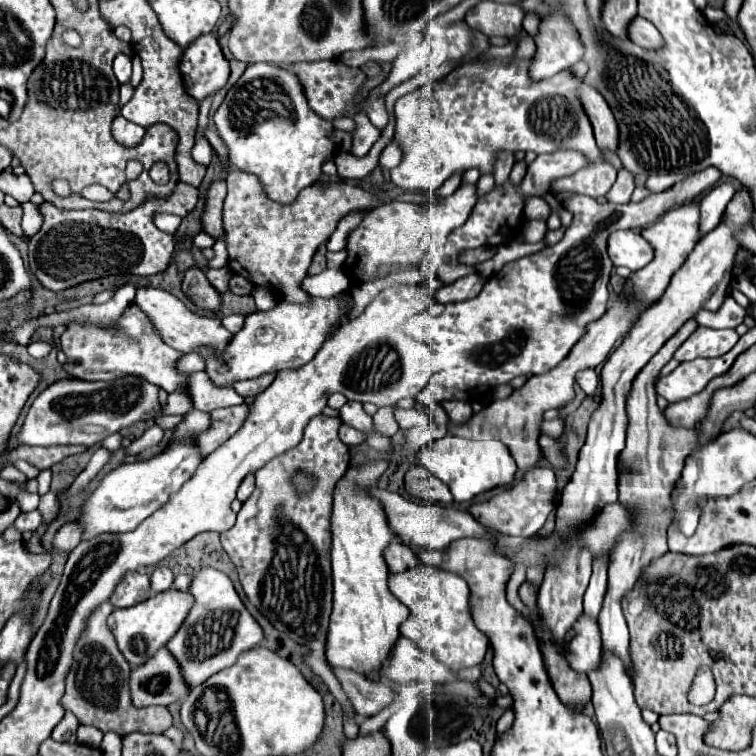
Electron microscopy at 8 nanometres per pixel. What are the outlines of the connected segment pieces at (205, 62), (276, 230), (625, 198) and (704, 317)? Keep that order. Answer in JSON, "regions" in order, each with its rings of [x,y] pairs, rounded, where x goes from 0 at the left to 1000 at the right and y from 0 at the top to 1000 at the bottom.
{"regions":[[[[267,46],[243,65],[238,75],[238,97],[246,123],[259,134],[283,126],[299,112],[304,91],[283,46]]],[[[304,226],[299,242],[296,313],[304,332],[304,356],[312,364],[331,369],[336,377],[347,377],[357,385],[362,382],[362,388],[384,401],[405,401],[410,396],[410,390],[397,382],[397,374],[407,364],[418,329],[434,319],[447,292],[471,274],[492,274],[497,269],[492,255],[458,245],[455,239],[439,239],[431,247],[415,242],[384,271],[357,266],[347,255],[341,237],[331,229]]],[[[823,224],[823,226],[817,229],[817,237],[815,237],[812,247],[804,253],[802,263],[804,263],[807,269],[831,269],[836,253],[839,253],[839,231],[831,229],[828,224]]],[[[968,393],[958,398],[958,403],[942,414],[942,411],[926,411],[918,422],[939,435],[974,435],[987,419],[987,409],[981,409]]]]}

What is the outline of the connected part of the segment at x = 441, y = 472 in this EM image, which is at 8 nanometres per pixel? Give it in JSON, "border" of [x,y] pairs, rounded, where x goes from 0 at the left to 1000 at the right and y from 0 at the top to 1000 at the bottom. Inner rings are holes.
{"border":[[[590,575],[558,591],[553,597],[553,607],[571,628],[585,634],[595,644],[603,665],[624,663],[624,657],[630,657],[632,652],[648,649],[659,642],[672,642],[680,636],[680,626],[683,626],[683,612],[675,604],[672,591],[656,581],[624,583],[603,575]]]}

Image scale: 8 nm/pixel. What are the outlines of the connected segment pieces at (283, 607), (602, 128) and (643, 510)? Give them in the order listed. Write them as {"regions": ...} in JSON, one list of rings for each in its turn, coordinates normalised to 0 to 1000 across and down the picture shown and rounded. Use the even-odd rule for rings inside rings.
{"regions":[[[[418,549],[415,554],[410,554],[410,560],[402,565],[402,578],[399,578],[399,583],[389,591],[389,594],[384,594],[384,597],[378,597],[378,599],[373,599],[373,602],[368,602],[368,604],[362,604],[357,612],[352,612],[352,618],[347,618],[347,620],[341,620],[339,623],[339,647],[336,647],[336,652],[328,657],[328,663],[323,663],[323,668],[320,668],[320,673],[317,673],[317,679],[315,679],[315,687],[312,687],[312,694],[307,697],[307,700],[302,700],[302,702],[296,702],[294,708],[291,708],[291,713],[294,713],[294,724],[296,724],[296,729],[302,731],[302,737],[307,739],[307,745],[312,747],[312,755],[315,755],[315,766],[317,766],[317,771],[320,771],[320,779],[323,779],[323,784],[325,784],[325,790],[328,790],[328,795],[368,832],[368,835],[373,835],[373,837],[378,837],[386,848],[392,848],[392,851],[397,851],[397,853],[407,853],[410,858],[418,858],[418,864],[429,864],[431,861],[431,840],[434,840],[434,824],[437,824],[437,811],[439,811],[439,753],[437,753],[437,671],[439,671],[439,649],[442,649],[442,642],[447,639],[447,634],[458,626],[458,620],[460,620],[460,612],[463,612],[463,591],[460,589],[455,589],[455,586],[450,586],[447,583],[447,552],[431,552],[431,549]],[[389,623],[410,623],[410,628],[415,628],[415,634],[421,634],[421,644],[415,647],[415,649],[410,649],[410,655],[394,655],[392,649],[389,649],[389,644],[384,644],[384,628],[389,628]]],[[[767,110],[765,128],[772,139],[772,149],[778,152],[780,163],[783,163],[791,194],[815,200],[815,194],[817,194],[817,165],[815,165],[815,157],[807,147],[804,136],[799,134],[799,128],[786,115],[780,115],[775,110]]],[[[910,422],[902,435],[889,443],[876,462],[852,483],[852,488],[841,496],[836,507],[836,517],[828,533],[831,544],[831,575],[828,575],[828,591],[820,599],[820,665],[831,673],[839,676],[839,700],[849,702],[849,713],[844,708],[823,708],[817,713],[817,724],[810,726],[807,731],[807,747],[804,747],[804,782],[802,792],[796,795],[796,808],[791,813],[791,827],[796,835],[796,853],[799,858],[815,864],[825,880],[828,888],[833,890],[833,866],[831,866],[831,829],[823,813],[823,790],[828,782],[833,782],[852,755],[852,750],[860,747],[862,739],[878,734],[884,729],[881,724],[881,700],[886,694],[886,652],[892,647],[892,639],[897,636],[897,628],[902,626],[905,607],[915,599],[915,594],[923,586],[923,570],[907,570],[899,565],[886,565],[881,560],[881,552],[876,541],[868,536],[868,501],[876,491],[876,485],[889,475],[892,464],[915,443],[915,438],[923,435],[923,427],[918,422]]]]}

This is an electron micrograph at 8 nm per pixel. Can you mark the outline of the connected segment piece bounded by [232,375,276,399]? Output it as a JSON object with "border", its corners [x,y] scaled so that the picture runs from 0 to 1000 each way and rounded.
{"border":[[[344,496],[341,501],[315,504],[315,507],[310,507],[307,512],[310,512],[310,517],[317,517],[317,522],[320,522],[323,528],[328,528],[328,525],[339,525],[341,520],[347,520],[347,517],[362,504],[362,499],[365,499],[365,496]]]}

